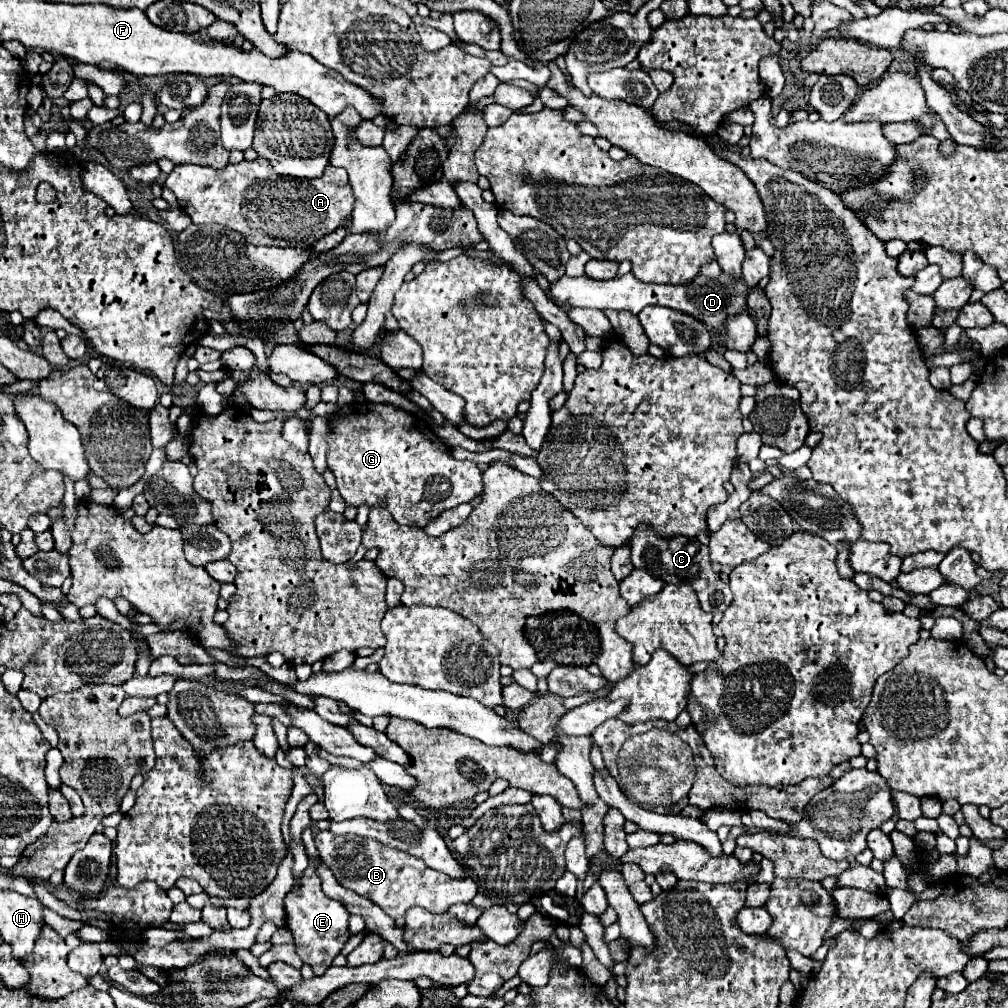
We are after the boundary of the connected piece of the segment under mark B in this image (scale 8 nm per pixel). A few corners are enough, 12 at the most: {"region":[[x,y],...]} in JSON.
{"region":[[316,834],[334,878],[388,916],[472,902],[420,858],[362,836]]}

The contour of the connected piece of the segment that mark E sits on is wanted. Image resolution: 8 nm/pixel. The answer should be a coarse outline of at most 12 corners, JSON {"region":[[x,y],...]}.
{"region":[[316,868],[284,898],[300,960],[322,976],[352,936]]}

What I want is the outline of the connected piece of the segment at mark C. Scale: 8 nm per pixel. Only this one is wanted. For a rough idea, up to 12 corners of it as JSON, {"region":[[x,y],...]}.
{"region":[[640,524],[634,568],[690,584],[704,612],[724,612],[730,586],[696,538],[656,536]]}

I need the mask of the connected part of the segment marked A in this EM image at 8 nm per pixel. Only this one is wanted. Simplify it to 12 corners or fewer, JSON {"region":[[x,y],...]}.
{"region":[[266,158],[168,174],[194,224],[312,246],[354,208],[344,168],[300,180]]}

